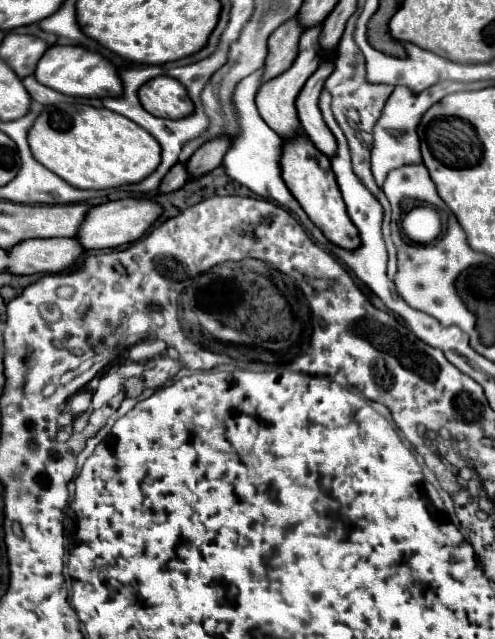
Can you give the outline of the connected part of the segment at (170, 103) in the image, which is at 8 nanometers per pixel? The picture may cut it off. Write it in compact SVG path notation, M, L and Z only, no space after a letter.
M159 75L147 81L139 89L139 99L143 107L157 117L165 119L183 119L193 113L193 103L185 87L167 75Z

